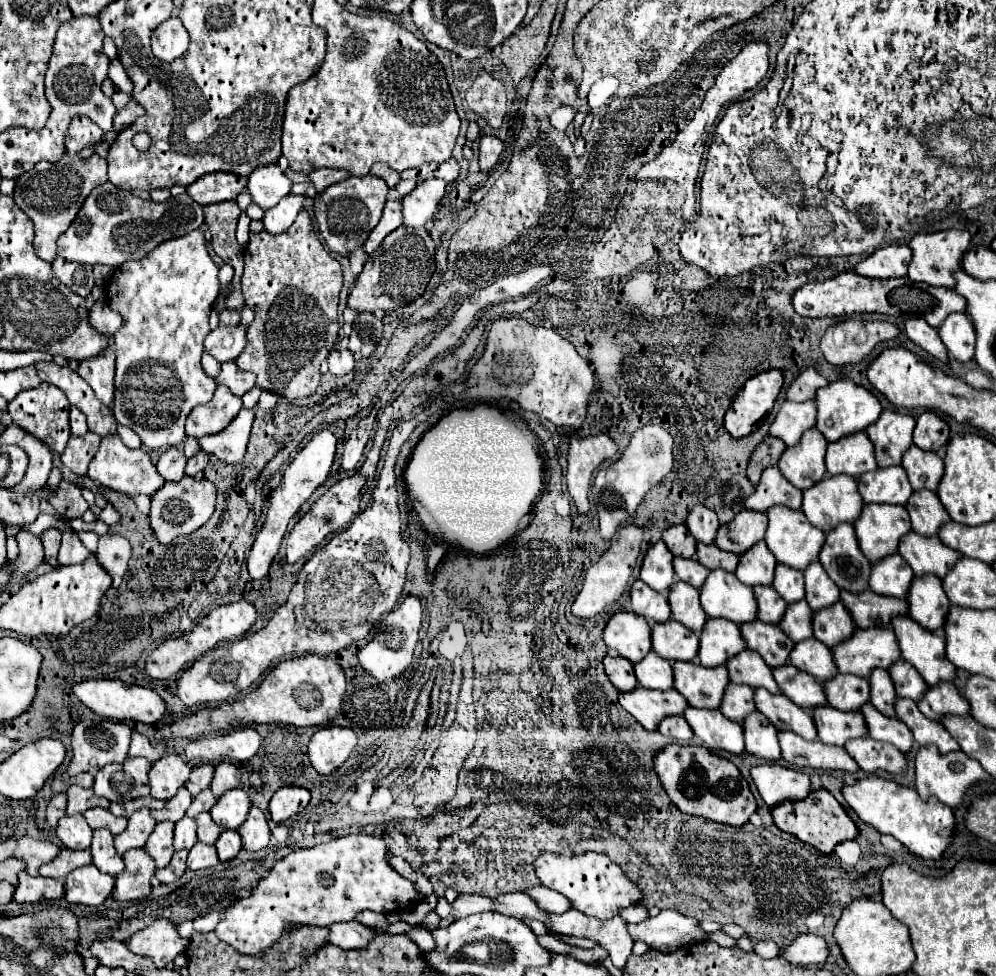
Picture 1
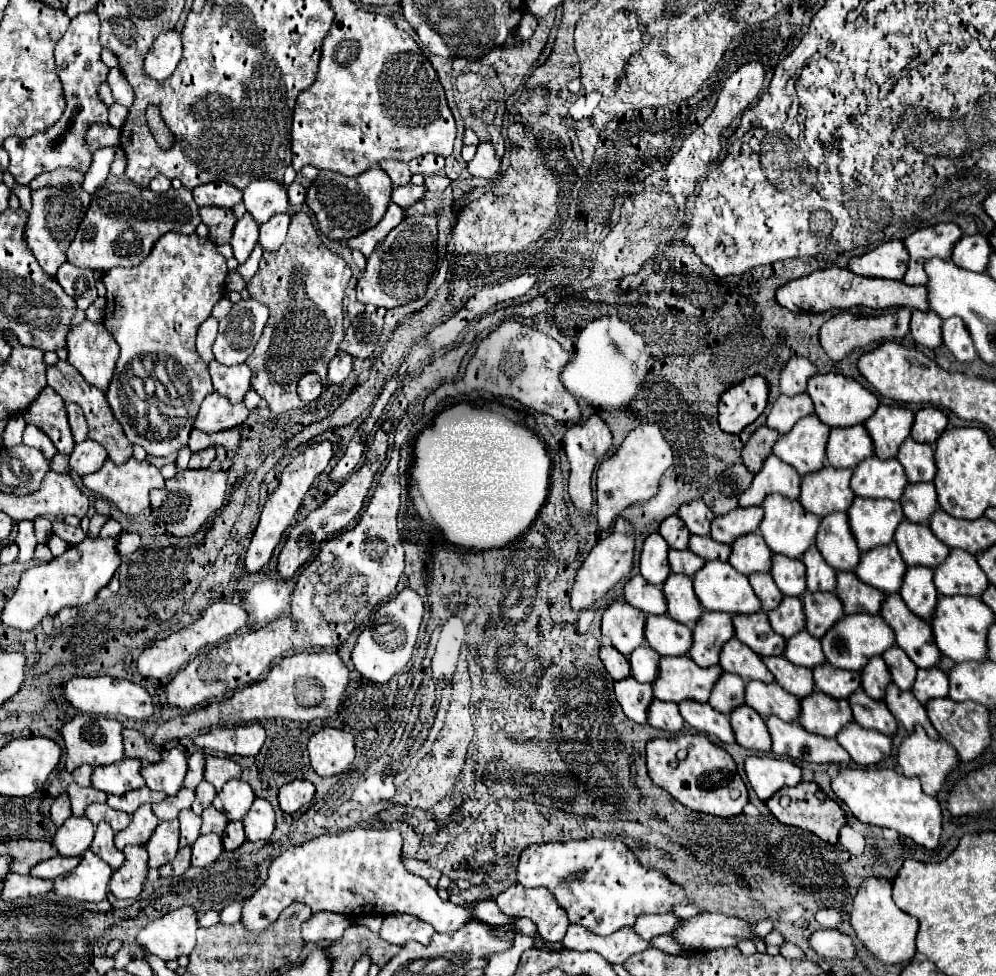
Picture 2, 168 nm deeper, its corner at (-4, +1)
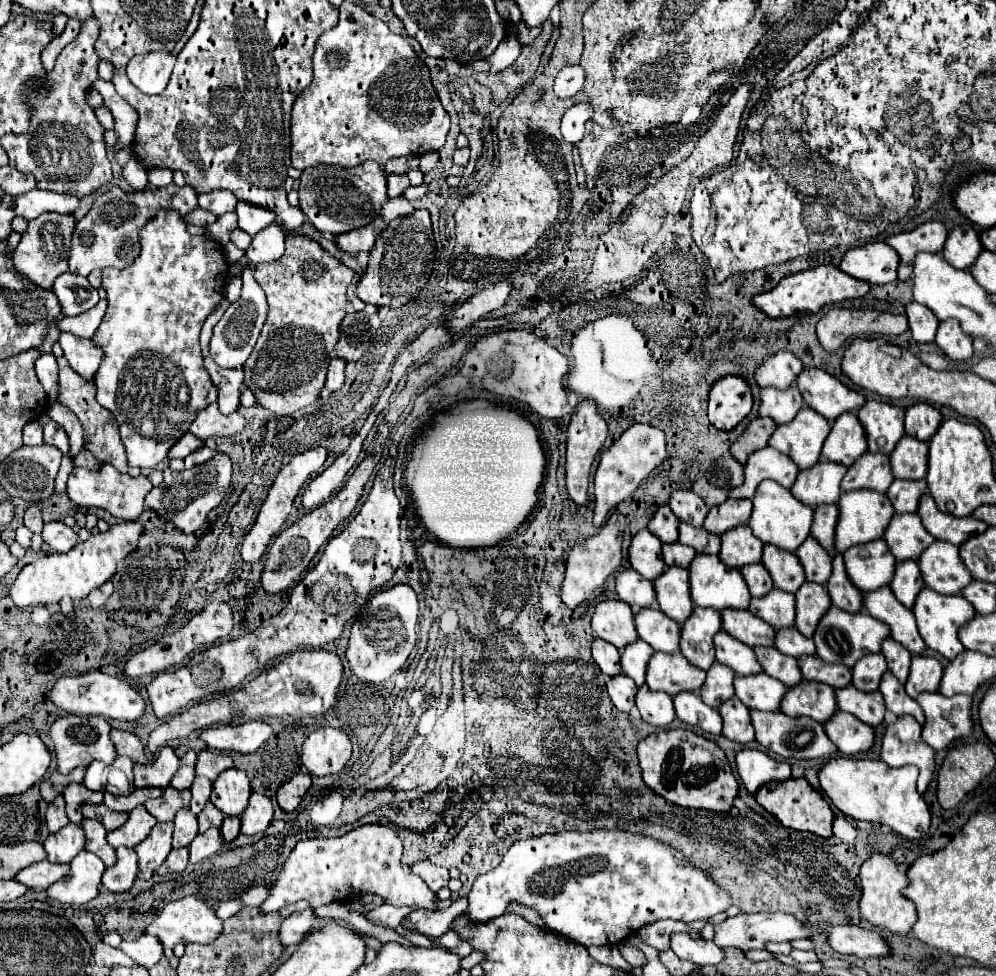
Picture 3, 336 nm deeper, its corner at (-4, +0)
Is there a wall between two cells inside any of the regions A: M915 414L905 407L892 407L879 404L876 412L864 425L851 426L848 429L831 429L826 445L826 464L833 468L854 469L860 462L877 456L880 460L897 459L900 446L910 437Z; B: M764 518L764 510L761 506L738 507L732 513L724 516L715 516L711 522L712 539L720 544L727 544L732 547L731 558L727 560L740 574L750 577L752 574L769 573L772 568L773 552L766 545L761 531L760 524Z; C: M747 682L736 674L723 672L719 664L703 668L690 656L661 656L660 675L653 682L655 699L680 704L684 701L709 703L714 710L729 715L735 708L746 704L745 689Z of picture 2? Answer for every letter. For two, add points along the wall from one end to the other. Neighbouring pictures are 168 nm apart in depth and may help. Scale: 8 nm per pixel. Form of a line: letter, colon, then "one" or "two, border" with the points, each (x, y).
A: two, border (862, 425), (871, 439), (874, 454)
B: two, border (758, 531), (746, 533), (730, 545)
C: two, border (723, 672), (713, 685), (707, 699), (708, 702)

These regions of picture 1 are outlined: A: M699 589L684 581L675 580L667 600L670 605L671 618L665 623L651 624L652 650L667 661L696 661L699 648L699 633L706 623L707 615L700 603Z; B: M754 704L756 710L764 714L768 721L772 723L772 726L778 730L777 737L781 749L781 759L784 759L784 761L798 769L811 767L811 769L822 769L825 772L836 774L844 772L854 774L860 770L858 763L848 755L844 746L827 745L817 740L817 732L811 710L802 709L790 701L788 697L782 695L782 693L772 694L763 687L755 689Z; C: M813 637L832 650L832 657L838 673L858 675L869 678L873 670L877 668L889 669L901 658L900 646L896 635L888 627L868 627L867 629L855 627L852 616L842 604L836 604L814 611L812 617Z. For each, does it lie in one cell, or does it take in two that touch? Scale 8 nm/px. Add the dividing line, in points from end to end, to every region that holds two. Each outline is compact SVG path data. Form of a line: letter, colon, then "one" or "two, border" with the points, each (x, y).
A: two, border (670, 618), (674, 618), (697, 635)
B: two, border (778, 730), (791, 730), (808, 740), (816, 740)
C: two, border (855, 627), (849, 637), (837, 642), (831, 648)

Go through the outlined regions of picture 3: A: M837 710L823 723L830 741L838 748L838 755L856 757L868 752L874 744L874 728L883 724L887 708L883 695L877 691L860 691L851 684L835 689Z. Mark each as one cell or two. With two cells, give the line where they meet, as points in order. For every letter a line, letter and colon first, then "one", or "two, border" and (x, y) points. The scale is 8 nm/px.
A: two, border (837, 709), (840, 708), (854, 714), (873, 728)

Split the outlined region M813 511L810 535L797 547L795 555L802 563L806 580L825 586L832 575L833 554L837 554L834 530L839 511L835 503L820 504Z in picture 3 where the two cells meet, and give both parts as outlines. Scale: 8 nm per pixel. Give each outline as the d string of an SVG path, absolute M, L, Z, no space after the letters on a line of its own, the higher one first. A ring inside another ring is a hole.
M835 503L820 504L813 508L814 516L810 535L828 550L829 554L837 554L834 547L834 530L838 521L838 506Z
M809 535L804 543L797 547L795 555L802 563L806 580L825 586L832 575L833 554L829 554L825 547Z

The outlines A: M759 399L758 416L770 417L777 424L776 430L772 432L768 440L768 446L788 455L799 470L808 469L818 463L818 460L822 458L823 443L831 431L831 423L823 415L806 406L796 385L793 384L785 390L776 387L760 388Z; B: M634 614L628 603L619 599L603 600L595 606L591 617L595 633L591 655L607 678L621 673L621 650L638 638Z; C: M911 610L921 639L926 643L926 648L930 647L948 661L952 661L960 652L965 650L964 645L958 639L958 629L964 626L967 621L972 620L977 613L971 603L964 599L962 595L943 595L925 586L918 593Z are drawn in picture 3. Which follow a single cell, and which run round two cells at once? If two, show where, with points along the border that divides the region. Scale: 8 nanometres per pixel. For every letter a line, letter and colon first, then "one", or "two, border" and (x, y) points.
A: two, border (805, 405), (789, 421), (777, 424)
B: two, border (595, 638), (602, 638), (620, 650)
C: one

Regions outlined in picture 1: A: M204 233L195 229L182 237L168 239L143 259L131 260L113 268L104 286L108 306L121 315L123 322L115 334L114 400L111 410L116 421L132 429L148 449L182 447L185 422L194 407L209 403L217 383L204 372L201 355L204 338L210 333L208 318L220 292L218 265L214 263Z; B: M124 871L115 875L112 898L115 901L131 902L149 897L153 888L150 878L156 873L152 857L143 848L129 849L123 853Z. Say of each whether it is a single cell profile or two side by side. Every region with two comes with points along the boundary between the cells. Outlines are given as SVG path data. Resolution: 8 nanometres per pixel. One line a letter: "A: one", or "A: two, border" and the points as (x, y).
A: one
B: one

